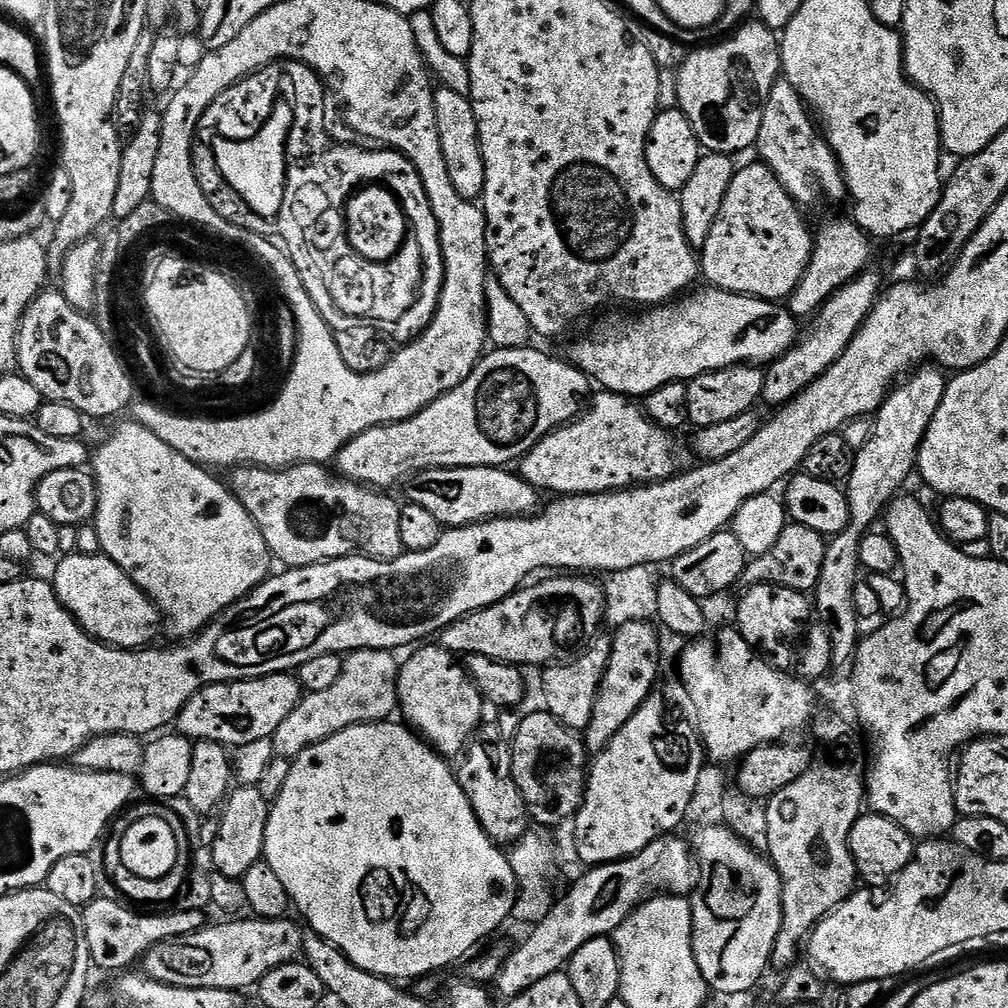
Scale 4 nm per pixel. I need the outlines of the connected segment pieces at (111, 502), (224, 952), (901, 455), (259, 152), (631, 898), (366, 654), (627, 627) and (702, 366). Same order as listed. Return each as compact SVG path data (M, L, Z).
M135 422L127 423L118 425L113 430L112 437L97 452L95 449L90 460L90 468L95 475L96 489L98 490L98 506L94 523L98 530L100 551L103 555L109 556L156 603L156 609L161 614L166 632L168 628L170 635L180 636L176 638L191 638L197 632L202 631L210 621L216 619L224 609L231 604L237 604L242 597L249 596L256 587L263 584L273 571L274 557L266 546L266 538L262 538L260 527L256 525L254 518L250 518L248 511L236 501L236 497L232 495L227 483L219 484L211 476L213 473L207 467L197 464L195 460L188 460L182 454L178 454L178 450L166 446L166 442L162 442L162 438L158 438L158 434L150 434L150 430L146 430L146 426Z
M292 918L247 919L216 924L213 928L205 926L189 936L175 936L173 940L158 942L144 955L143 975L170 986L245 990L251 984L252 987L259 985L260 979L270 974L270 970L301 959L306 932L299 923L296 925Z
M939 366L917 367L911 375L901 379L889 392L880 409L874 413L868 440L858 449L854 470L849 474L846 481L846 495L848 497L848 509L850 510L849 525L843 532L827 541L826 558L822 562L822 574L818 578L814 593L815 615L816 612L820 615L819 623L830 634L832 668L834 669L830 676L832 685L825 690L824 696L822 692L823 703L824 700L828 703L828 709L821 714L820 721L818 721L818 716L815 723L811 725L813 734L824 744L852 744L856 740L856 731L859 733L862 728L860 715L856 709L856 701L852 697L852 677L850 675L850 669L856 659L856 645L862 639L862 631L860 632L862 621L854 610L854 586L857 584L859 577L856 575L861 575L862 572L860 567L860 540L864 533L875 525L872 523L875 520L877 523L883 517L886 506L891 504L897 493L903 489L900 487L917 471L916 459L920 453L922 438L926 438L926 430L930 426L930 422L934 422L934 414L938 414L938 406L942 406L942 398L948 389L948 382L949 377L946 375L945 369Z
M280 108L280 112L272 116L272 124L268 124L268 128L260 133L260 140L254 140L252 144L220 144L218 166L222 174L226 174L226 182L230 182L230 186L234 186L234 190L238 190L242 198L246 198L250 210L254 210L262 218L277 219L284 208L287 164L281 153L290 119L288 108Z
M680 834L660 836L650 842L646 850L629 856L627 860L589 867L585 871L588 873L578 877L572 889L557 899L550 914L546 914L546 918L542 918L542 922L529 931L532 933L509 954L508 960L506 956L494 981L495 991L500 991L505 1001L513 1000L518 994L530 990L534 982L542 982L542 978L561 971L572 961L573 954L586 946L586 942L615 934L622 922L626 922L629 914L649 894L684 896L691 893L694 888L692 868L694 872L689 845Z
M360 648L357 652L349 652L344 656L342 674L338 674L338 682L332 683L327 690L318 690L301 695L298 706L290 710L290 715L282 721L282 726L272 736L275 755L280 758L294 758L302 754L310 746L346 730L350 726L359 724L379 724L387 721L393 711L397 711L400 699L398 698L398 678L400 677L401 661L396 660L397 653L386 648Z
M648 620L627 622L611 633L612 649L594 698L594 714L590 714L590 726L582 733L584 747L589 753L599 754L614 734L634 718L642 702L653 695L655 688L652 687L660 676L660 636L650 625Z
M711 286L705 289L705 292L693 291L669 303L637 311L640 312L637 316L624 316L621 320L614 321L612 328L606 329L601 336L588 336L585 340L578 341L572 348L571 363L585 372L605 392L643 398L658 390L658 386L687 382L707 372L737 366L767 366L796 345L802 328L796 325L799 324L797 317L787 307L771 300L757 300L755 296L723 292L720 288Z

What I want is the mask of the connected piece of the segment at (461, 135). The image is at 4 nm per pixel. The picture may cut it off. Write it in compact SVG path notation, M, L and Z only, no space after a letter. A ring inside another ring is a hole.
M437 87L434 92L434 114L438 126L438 142L442 142L442 158L446 158L446 171L450 174L450 182L454 182L454 190L458 190L458 194L464 200L479 201L484 195L486 186L486 162L482 158L478 118L474 118L474 106L471 99L446 87Z

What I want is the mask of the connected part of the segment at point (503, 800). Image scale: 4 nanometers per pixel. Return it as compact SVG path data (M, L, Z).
M499 723L487 724L477 728L475 736L468 741L462 756L464 765L458 768L458 775L482 830L496 845L511 846L529 832L530 817L522 790L518 790L518 782L514 782L512 745L500 733Z

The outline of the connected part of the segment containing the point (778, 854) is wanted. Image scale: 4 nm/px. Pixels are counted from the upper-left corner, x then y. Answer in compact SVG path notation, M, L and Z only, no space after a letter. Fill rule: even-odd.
M813 763L804 771L797 784L778 790L767 801L766 819L769 830L769 850L767 859L771 860L780 875L782 882L782 930L778 930L778 942L772 952L772 964L787 970L797 963L796 955L801 955L802 945L812 935L812 931L829 916L839 904L851 896L858 884L856 863L848 845L850 830L854 822L862 814L862 805L866 800L866 792L862 780L848 764L816 764ZM821 780L824 784L836 784L844 780L845 788L816 788Z

